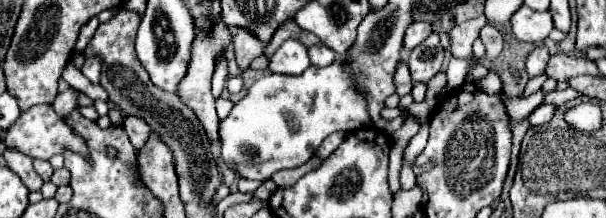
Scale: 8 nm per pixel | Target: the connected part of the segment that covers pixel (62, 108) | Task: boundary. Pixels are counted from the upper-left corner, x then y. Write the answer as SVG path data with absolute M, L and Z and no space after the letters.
M68 87L66 91L58 93L58 97L56 97L56 101L52 103L52 107L54 107L54 111L56 111L60 117L68 117L68 113L72 113L72 109L78 107L78 91L72 89L72 87Z

